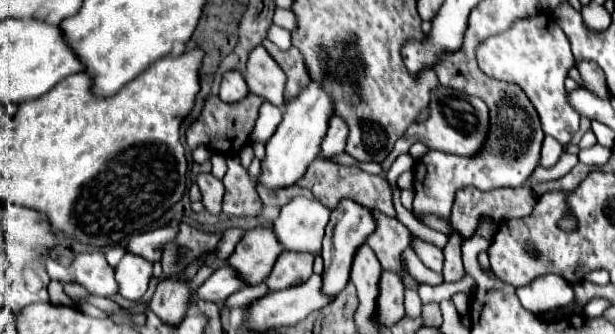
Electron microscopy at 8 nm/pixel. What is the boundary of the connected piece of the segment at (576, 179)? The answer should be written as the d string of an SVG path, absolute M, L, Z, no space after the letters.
M577 164L569 174L565 174L563 178L559 178L559 180L553 180L553 182L545 182L545 184L539 184L539 186L535 186L533 190L535 190L535 194L537 196L541 196L541 194L545 194L545 192L549 192L549 190L573 190L575 186L579 186L579 182L591 172L593 168L591 166L585 166L585 164Z

